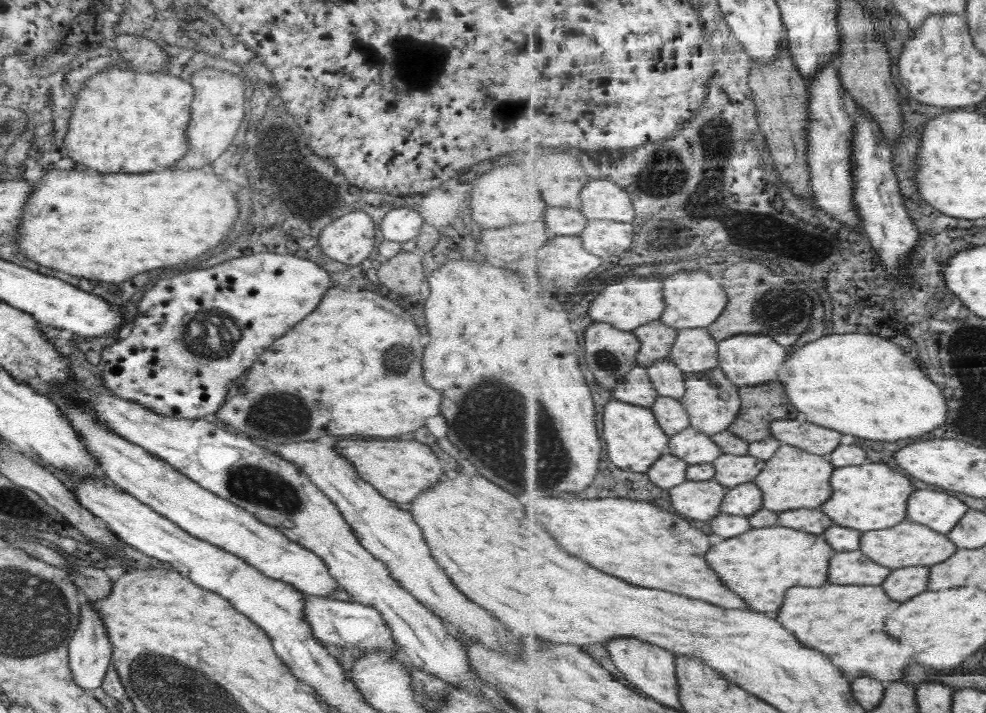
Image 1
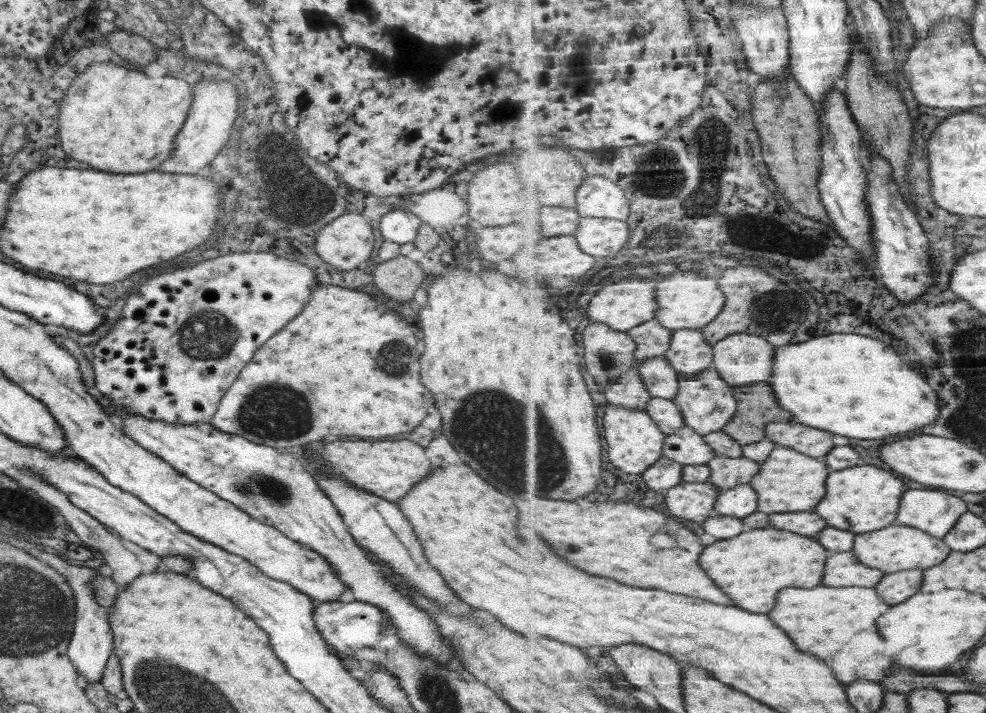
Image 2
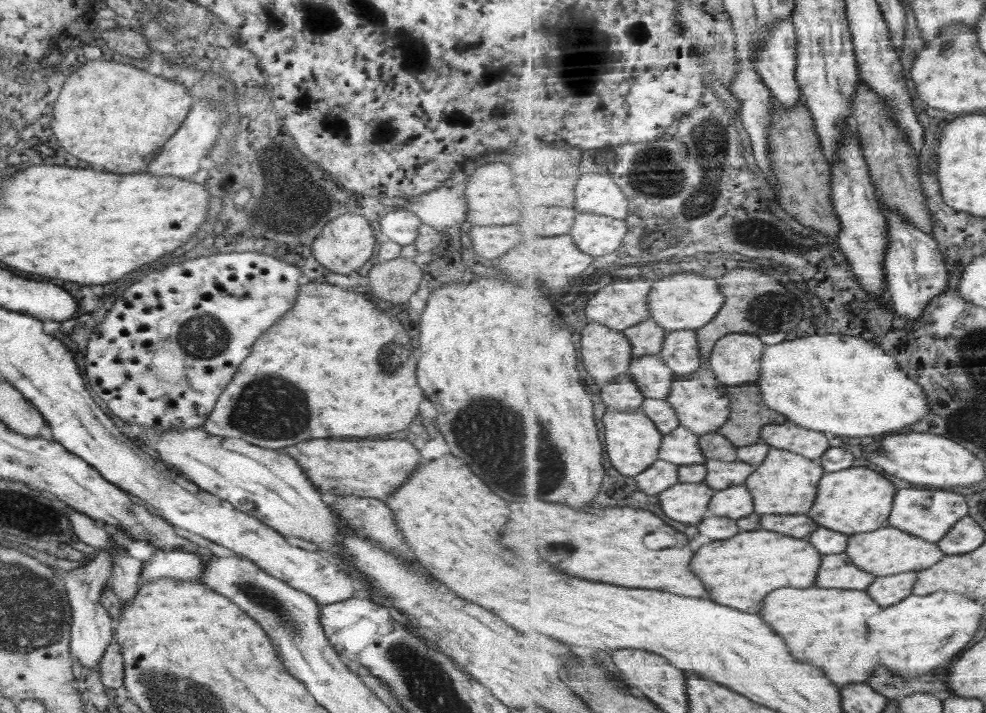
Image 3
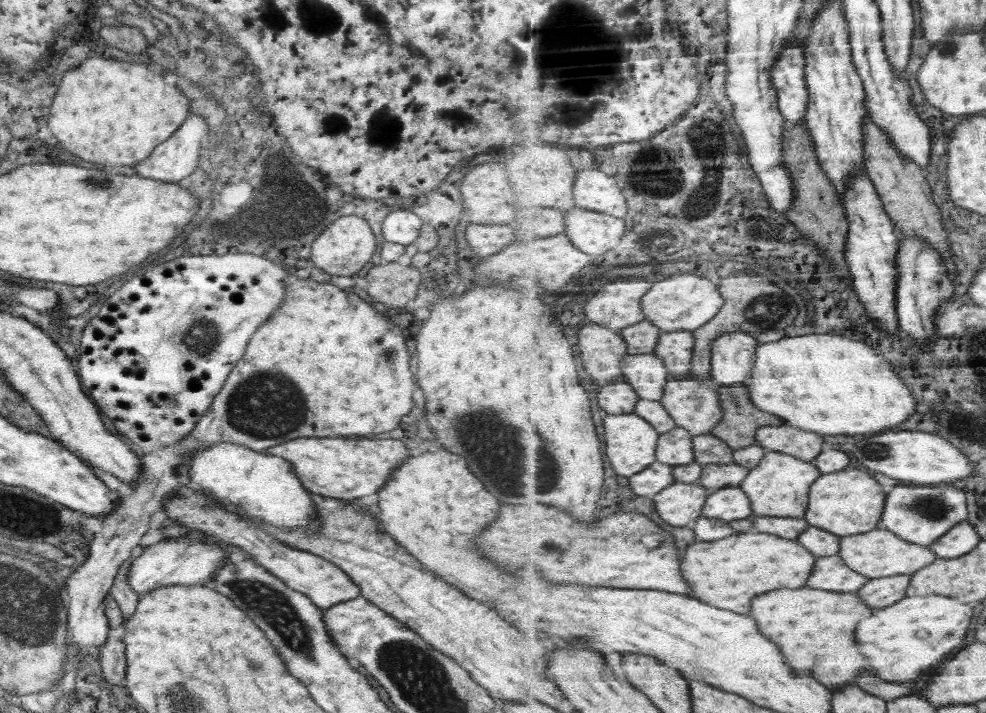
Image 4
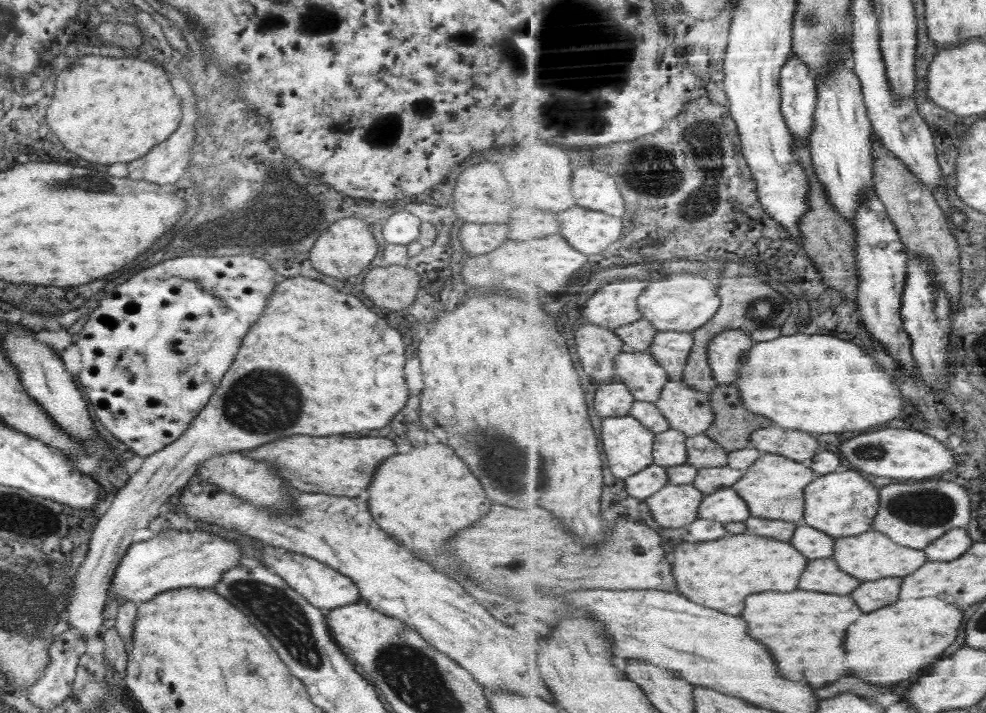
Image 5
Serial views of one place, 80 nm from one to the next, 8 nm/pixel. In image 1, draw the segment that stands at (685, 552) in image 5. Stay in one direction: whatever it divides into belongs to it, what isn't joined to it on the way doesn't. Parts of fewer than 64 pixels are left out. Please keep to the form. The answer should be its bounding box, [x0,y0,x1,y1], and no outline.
[708,524,839,612]

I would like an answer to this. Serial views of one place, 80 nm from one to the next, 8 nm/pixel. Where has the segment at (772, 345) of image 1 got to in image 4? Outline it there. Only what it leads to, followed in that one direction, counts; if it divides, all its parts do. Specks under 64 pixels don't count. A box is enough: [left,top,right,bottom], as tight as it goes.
[713,332,761,385]

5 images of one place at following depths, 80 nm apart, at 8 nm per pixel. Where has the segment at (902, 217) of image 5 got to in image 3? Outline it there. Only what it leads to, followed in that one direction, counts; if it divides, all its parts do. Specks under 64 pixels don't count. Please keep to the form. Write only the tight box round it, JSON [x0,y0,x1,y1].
[853,80,935,235]

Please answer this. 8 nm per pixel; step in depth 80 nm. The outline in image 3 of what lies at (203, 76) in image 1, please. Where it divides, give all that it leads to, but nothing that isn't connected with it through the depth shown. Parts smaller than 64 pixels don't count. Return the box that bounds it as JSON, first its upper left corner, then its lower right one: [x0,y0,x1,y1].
[140,100,224,179]

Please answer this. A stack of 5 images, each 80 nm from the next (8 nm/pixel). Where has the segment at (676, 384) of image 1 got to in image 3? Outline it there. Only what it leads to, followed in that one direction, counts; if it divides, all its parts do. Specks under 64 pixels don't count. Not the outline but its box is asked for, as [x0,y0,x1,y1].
[628,355,678,399]

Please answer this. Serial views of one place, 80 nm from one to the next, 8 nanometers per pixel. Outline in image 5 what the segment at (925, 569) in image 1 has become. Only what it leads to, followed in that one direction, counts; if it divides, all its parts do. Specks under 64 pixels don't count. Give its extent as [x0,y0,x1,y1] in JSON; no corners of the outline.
[851,576,904,612]

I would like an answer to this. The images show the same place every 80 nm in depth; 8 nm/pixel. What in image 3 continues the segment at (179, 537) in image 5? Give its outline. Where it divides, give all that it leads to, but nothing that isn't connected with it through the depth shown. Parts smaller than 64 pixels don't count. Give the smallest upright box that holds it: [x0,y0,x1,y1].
[138,549,205,584]

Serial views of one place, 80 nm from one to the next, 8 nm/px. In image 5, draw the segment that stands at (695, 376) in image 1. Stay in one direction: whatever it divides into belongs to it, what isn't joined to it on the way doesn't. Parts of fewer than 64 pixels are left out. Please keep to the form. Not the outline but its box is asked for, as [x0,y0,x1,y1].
[655,380,716,437]

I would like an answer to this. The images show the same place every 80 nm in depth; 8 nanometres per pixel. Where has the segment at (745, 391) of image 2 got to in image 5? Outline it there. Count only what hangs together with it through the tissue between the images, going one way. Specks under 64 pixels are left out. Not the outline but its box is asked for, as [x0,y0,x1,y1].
[705,383,776,453]

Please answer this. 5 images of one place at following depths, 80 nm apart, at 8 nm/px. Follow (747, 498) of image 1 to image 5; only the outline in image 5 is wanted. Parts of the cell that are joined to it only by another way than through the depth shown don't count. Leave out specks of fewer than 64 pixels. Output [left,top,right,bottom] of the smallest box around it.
[699,487,753,524]

